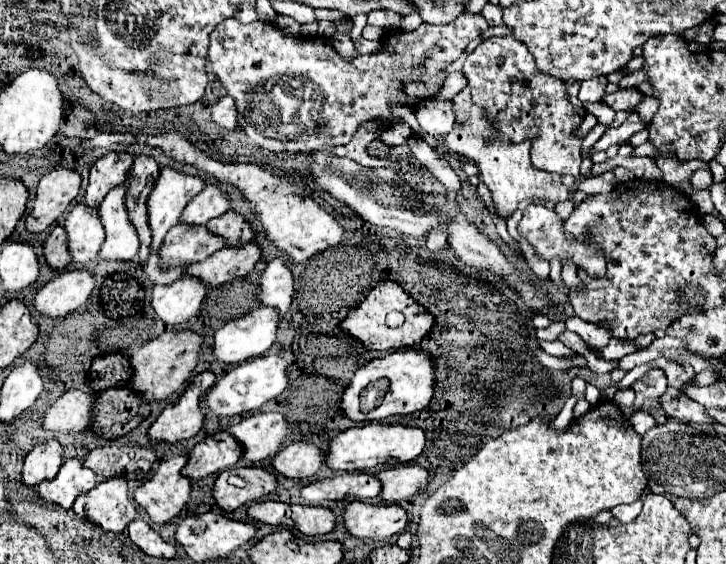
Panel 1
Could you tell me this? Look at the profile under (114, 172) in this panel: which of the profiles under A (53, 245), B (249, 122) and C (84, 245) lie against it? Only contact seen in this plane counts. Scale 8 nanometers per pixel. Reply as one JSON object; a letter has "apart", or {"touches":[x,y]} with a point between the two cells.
{"A":"apart","B":"apart","C":{"touches":[90,205]}}

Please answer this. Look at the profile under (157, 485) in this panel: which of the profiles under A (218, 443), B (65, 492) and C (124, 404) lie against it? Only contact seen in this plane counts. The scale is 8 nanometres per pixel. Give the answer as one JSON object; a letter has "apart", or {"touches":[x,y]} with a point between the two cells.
{"A":{"touches":[182,471]},"B":"apart","C":"apart"}

